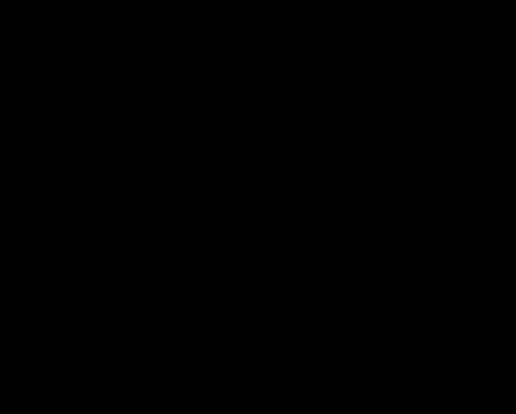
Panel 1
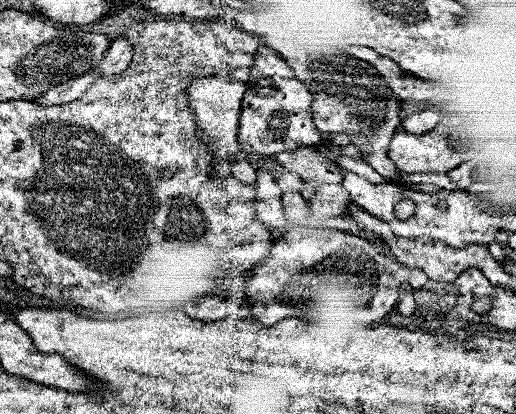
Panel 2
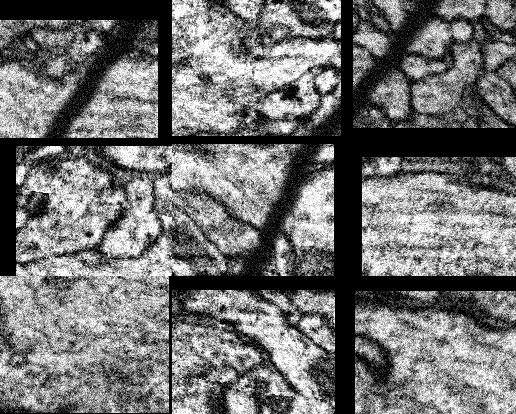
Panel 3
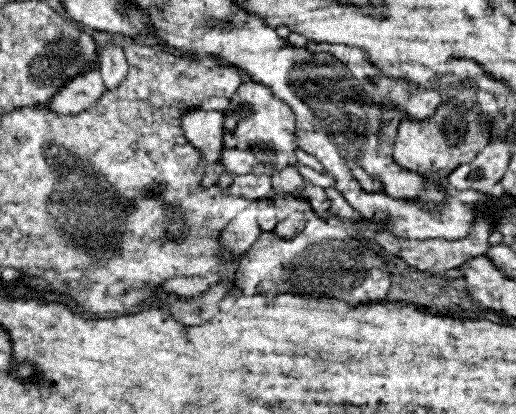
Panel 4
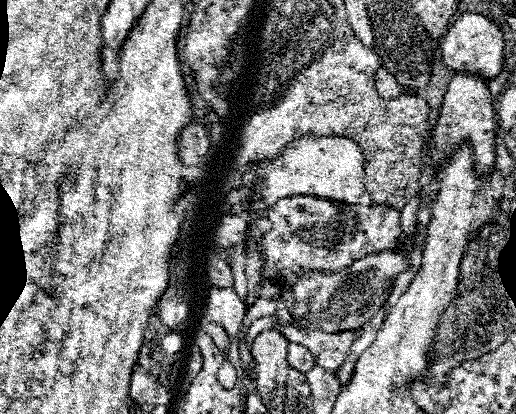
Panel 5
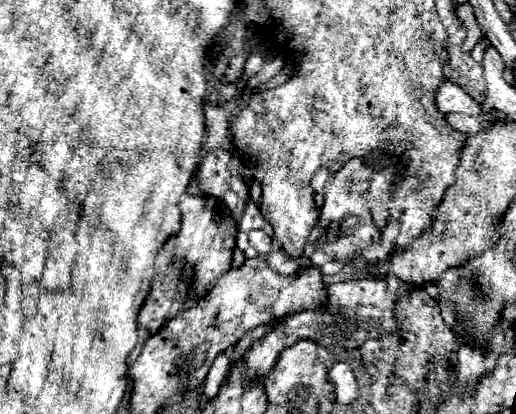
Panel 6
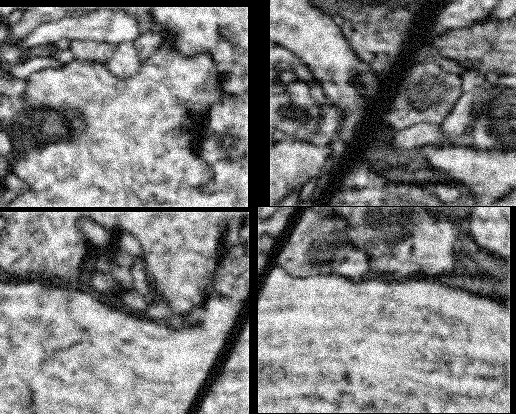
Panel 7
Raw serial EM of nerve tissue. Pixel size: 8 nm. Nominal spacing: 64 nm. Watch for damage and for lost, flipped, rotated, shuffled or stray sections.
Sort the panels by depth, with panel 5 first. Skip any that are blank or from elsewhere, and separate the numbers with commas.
5, 2, 4, 3, 6, 7

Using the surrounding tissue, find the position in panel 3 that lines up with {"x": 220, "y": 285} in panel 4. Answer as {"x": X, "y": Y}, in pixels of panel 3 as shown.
{"x": 88, "y": 43}

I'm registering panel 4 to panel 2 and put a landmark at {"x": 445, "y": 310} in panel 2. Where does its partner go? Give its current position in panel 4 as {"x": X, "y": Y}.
{"x": 444, "y": 298}

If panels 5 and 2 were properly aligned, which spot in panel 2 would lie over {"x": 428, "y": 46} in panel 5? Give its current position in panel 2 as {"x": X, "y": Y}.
{"x": 65, "y": 37}

